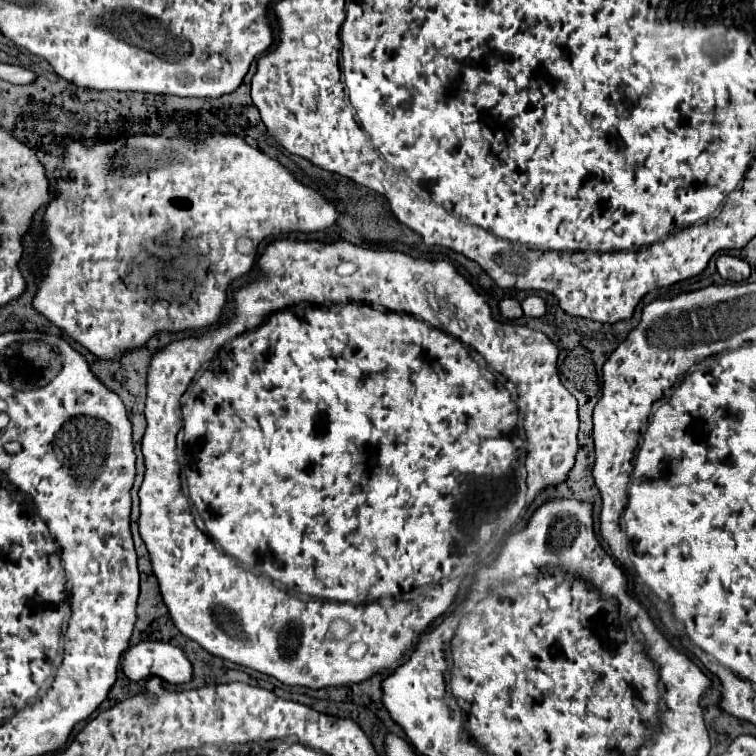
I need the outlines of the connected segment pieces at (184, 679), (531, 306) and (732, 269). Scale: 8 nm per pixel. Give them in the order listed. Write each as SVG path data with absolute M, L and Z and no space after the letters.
M142 641L130 647L122 659L122 671L130 681L160 677L166 683L188 683L192 679L192 665L186 655L160 641Z
M528 295L522 301L522 309L526 317L542 317L546 311L546 305L544 305L544 299L540 299L538 295Z
M720 255L716 259L716 267L718 267L718 273L726 281L742 283L742 281L748 281L748 277L750 277L750 265L738 257L732 257L732 255Z

